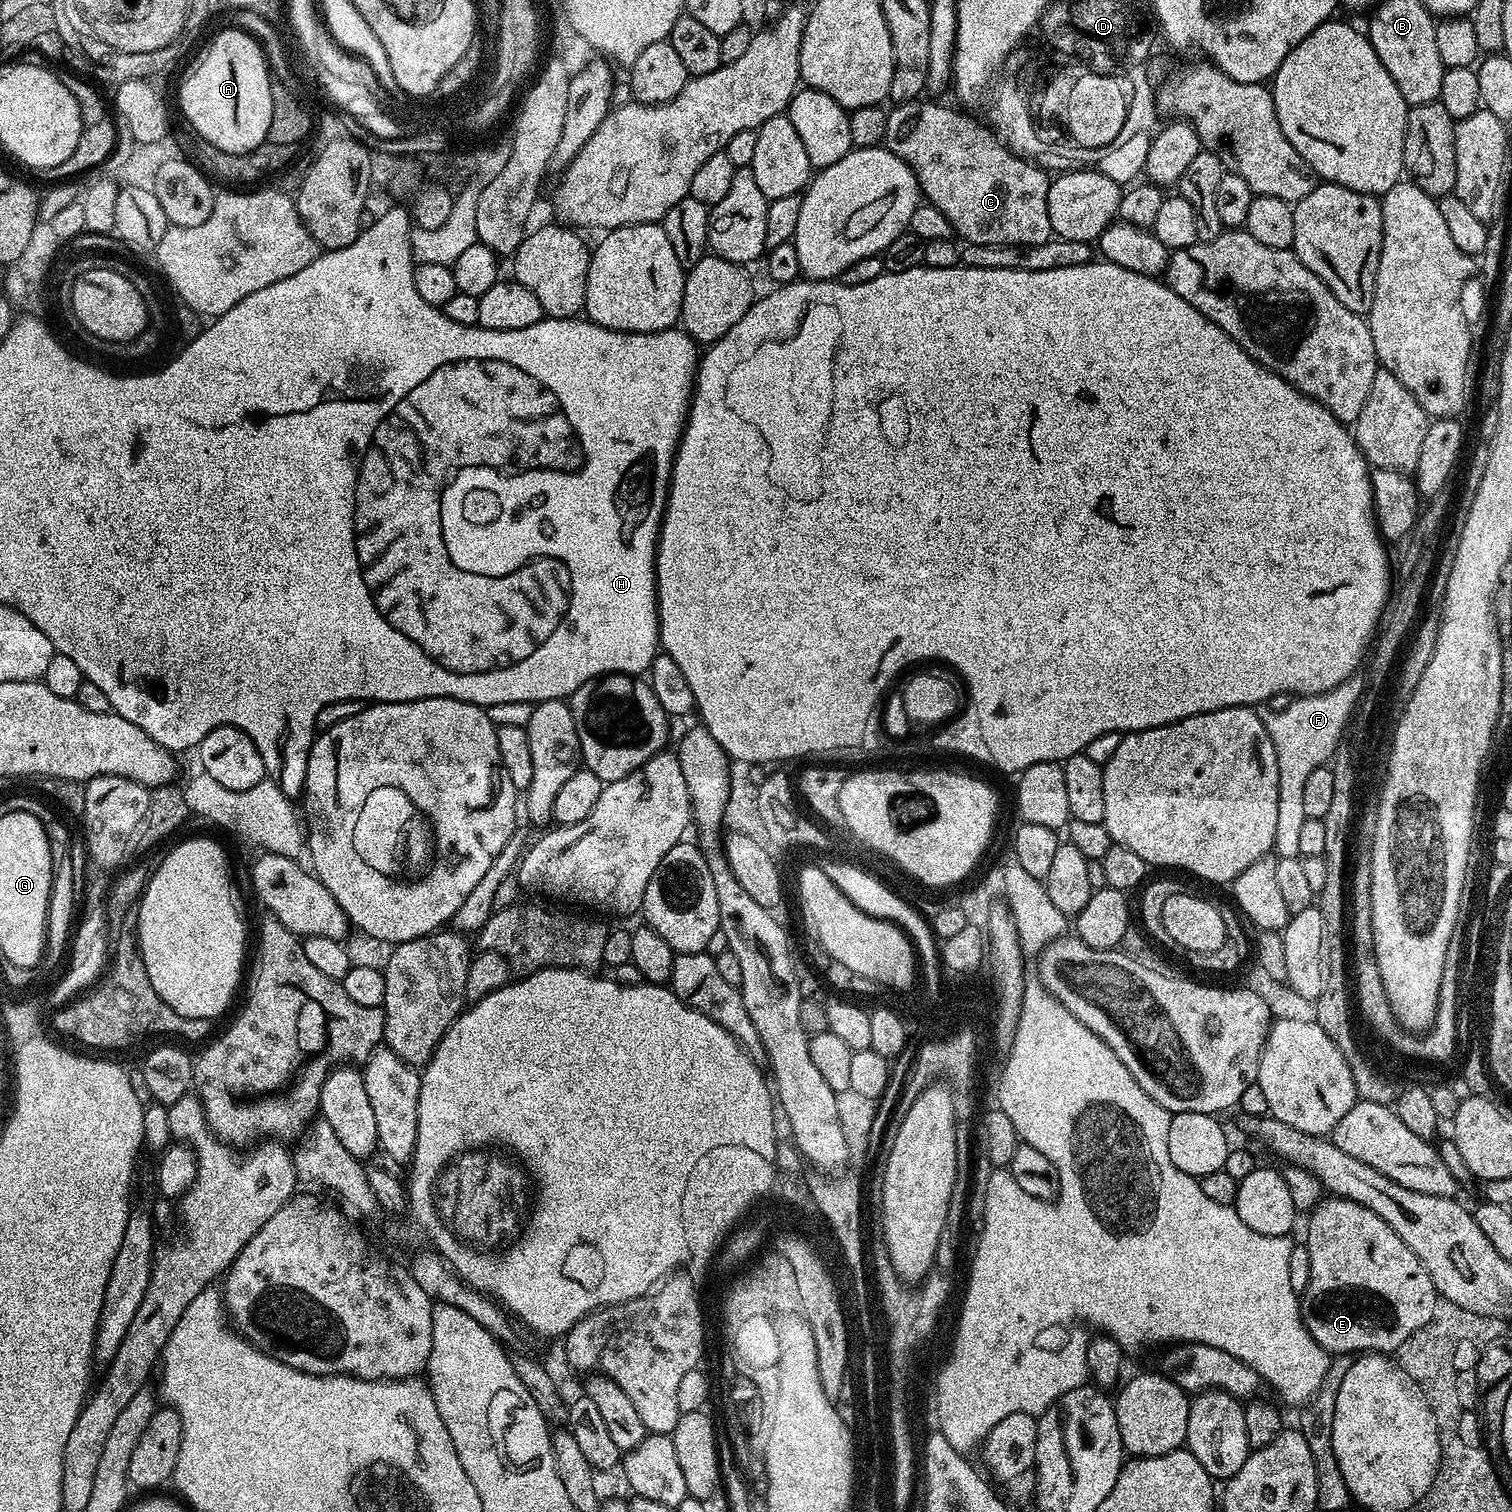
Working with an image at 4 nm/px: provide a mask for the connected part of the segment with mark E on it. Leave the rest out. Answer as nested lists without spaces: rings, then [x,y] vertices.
[[[1324,1198],[1309,1216],[1310,1282],[1300,1302],[1306,1330],[1337,1356],[1395,1354],[1434,1315],[1438,1293],[1426,1266],[1374,1210],[1358,1202]]]

